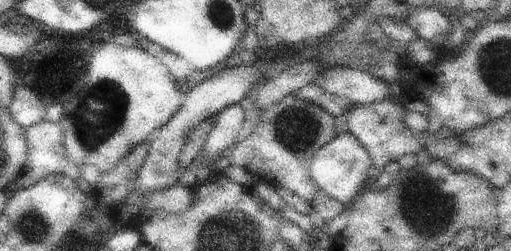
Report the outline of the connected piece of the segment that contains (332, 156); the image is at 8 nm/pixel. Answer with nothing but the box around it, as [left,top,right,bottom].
[310,130,372,206]

